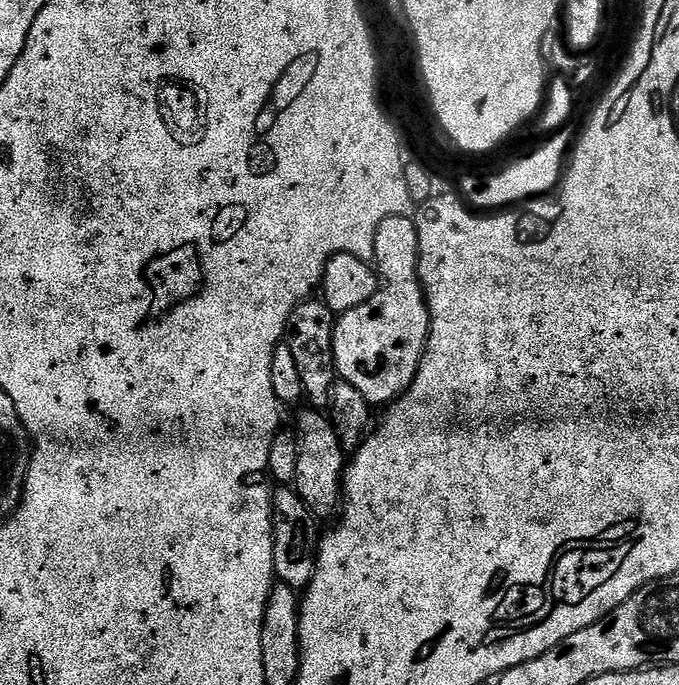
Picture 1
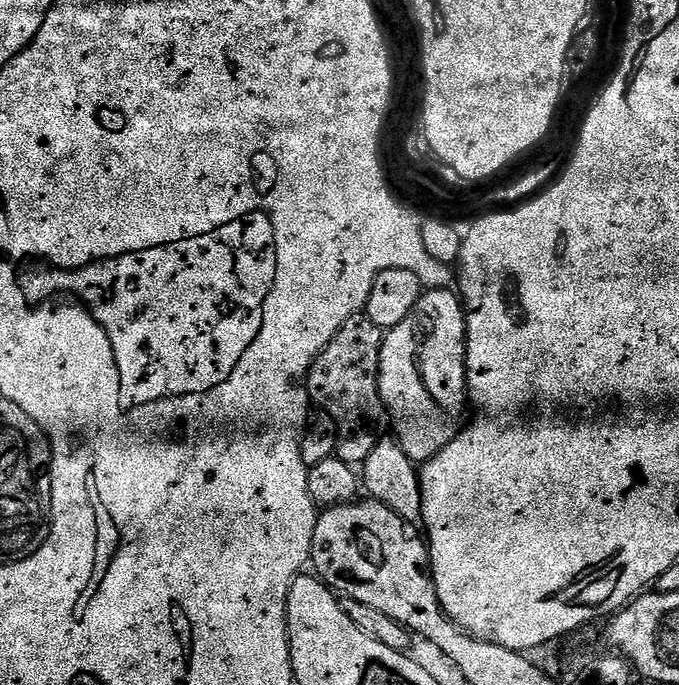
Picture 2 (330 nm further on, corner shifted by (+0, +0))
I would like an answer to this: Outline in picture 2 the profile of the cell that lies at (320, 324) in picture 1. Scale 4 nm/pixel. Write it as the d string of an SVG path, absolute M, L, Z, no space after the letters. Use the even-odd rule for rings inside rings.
M366 314L352 316L332 341L312 361L308 371L308 398L319 411L330 414L336 427L336 457L353 466L363 465L370 458L374 446L382 438L380 423L385 423L384 404L380 401L380 350L385 329L374 326Z

